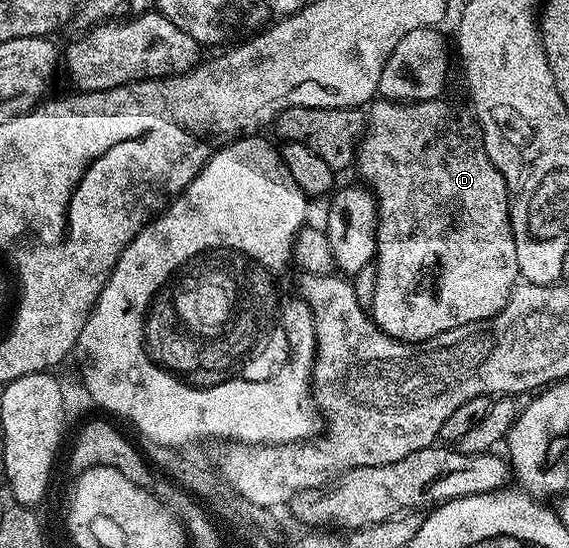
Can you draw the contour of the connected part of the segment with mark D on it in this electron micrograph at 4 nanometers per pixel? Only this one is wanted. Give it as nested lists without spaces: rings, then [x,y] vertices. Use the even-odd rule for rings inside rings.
[[[381,98],[367,112],[367,127],[361,138],[361,146],[357,149],[355,168],[361,171],[362,178],[366,180],[362,181],[372,192],[373,197],[377,199],[377,255],[375,257],[377,282],[371,305],[371,315],[373,321],[388,336],[396,340],[424,342],[447,330],[462,328],[465,324],[474,324],[480,320],[489,320],[492,316],[500,314],[503,306],[507,306],[513,289],[519,283],[515,238],[509,221],[509,191],[503,182],[503,174],[499,174],[499,170],[493,165],[491,158],[487,158],[487,150],[476,119],[468,111],[466,112],[460,112],[455,105],[448,104],[445,98],[412,102],[398,102]]]

